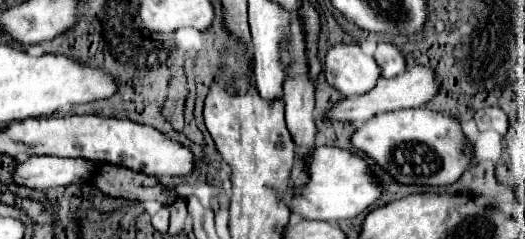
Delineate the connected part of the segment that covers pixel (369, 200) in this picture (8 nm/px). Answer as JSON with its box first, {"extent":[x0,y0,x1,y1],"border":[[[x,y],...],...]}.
{"extent":[289,146,381,222],"border":[[[319,146],[313,150],[313,156],[307,162],[309,162],[309,184],[301,192],[295,192],[291,188],[289,200],[291,210],[307,220],[341,222],[347,218],[355,218],[381,196],[377,180],[373,178],[365,158],[349,150],[335,146]]]}

